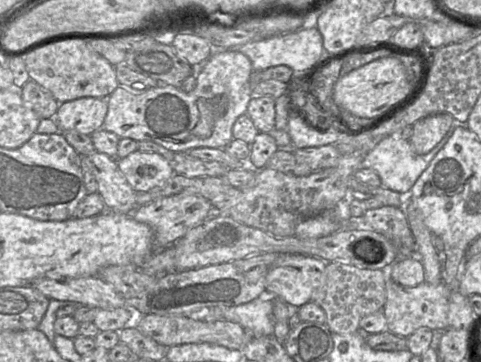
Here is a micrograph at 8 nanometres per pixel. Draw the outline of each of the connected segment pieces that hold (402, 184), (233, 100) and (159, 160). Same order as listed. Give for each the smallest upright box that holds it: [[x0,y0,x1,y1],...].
[[362,120,465,195],[102,50,253,153],[118,150,174,192]]

